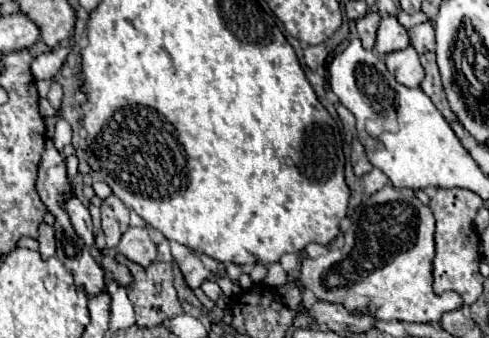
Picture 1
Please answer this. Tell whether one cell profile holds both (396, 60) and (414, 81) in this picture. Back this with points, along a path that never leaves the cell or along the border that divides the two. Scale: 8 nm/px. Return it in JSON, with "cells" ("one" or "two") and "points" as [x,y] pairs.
{"cells":"one","points":[[406,72]]}

